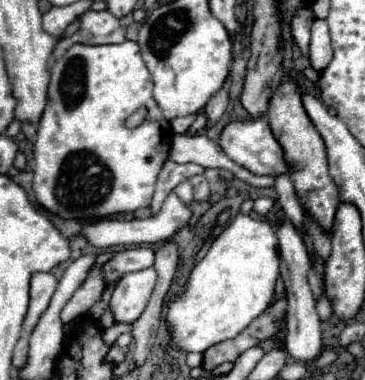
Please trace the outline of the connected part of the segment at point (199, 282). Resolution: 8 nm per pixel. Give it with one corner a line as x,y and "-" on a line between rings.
239,213
213,239
207,255
193,265
183,293
169,301
165,315
171,335
169,345
185,353
203,353
211,345
237,337
273,303
277,275
279,253
275,229
261,219

